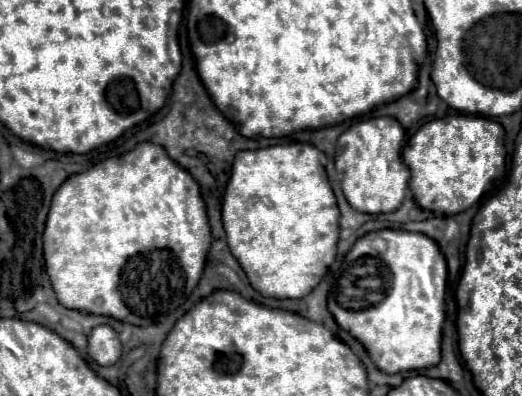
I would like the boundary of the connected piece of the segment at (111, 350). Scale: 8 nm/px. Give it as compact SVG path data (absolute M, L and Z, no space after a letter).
M103 324L95 326L89 334L89 356L99 364L99 366L113 366L119 356L121 356L121 342L117 332Z

